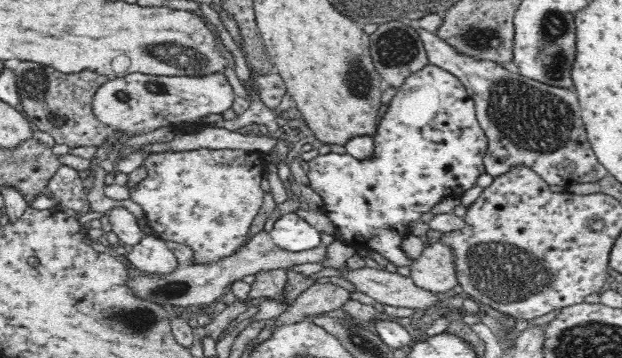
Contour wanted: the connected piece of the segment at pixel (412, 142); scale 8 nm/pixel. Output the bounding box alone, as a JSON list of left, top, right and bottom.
[307,64,487,267]

